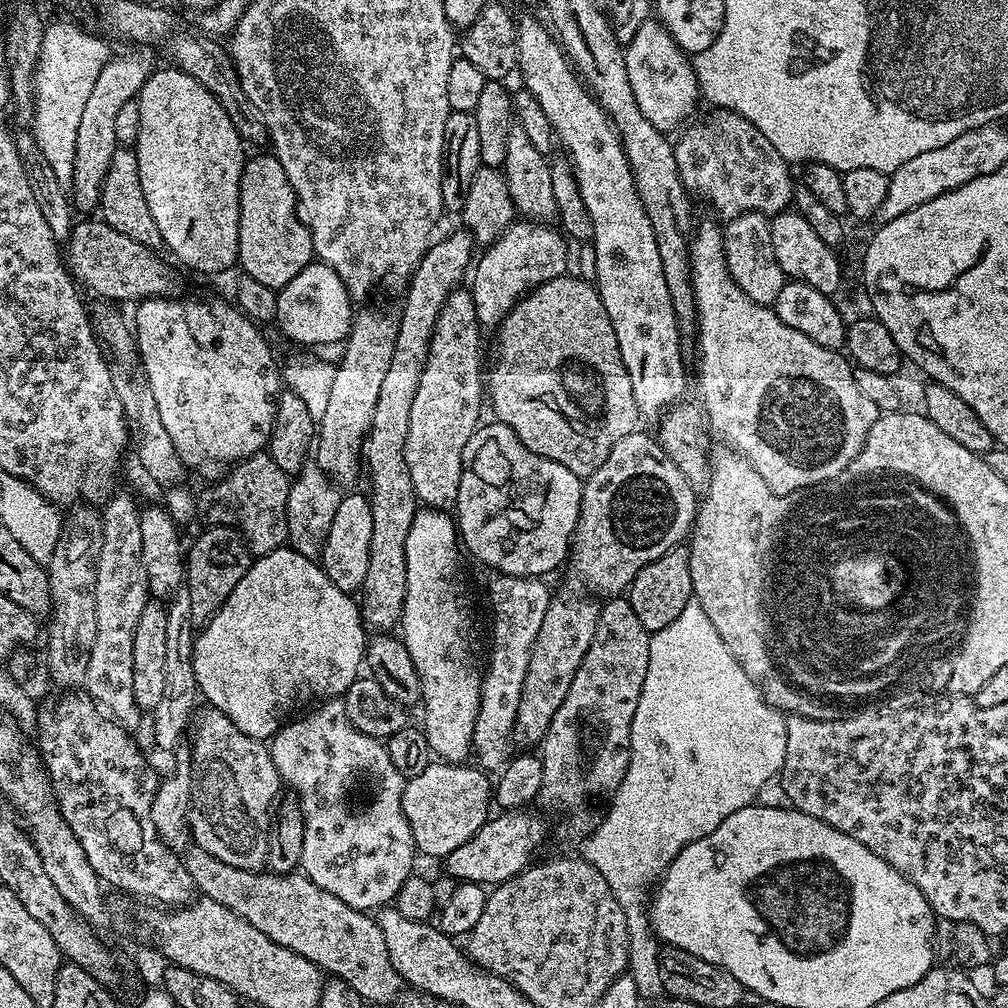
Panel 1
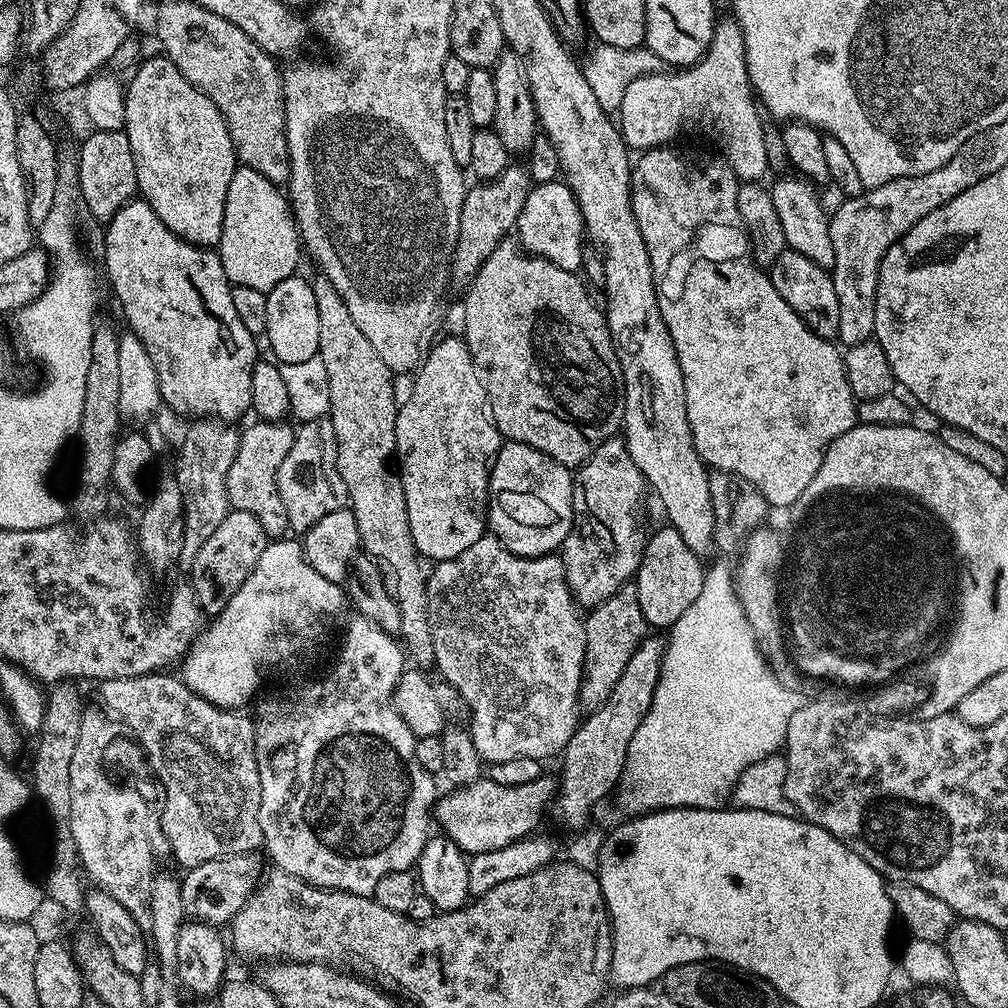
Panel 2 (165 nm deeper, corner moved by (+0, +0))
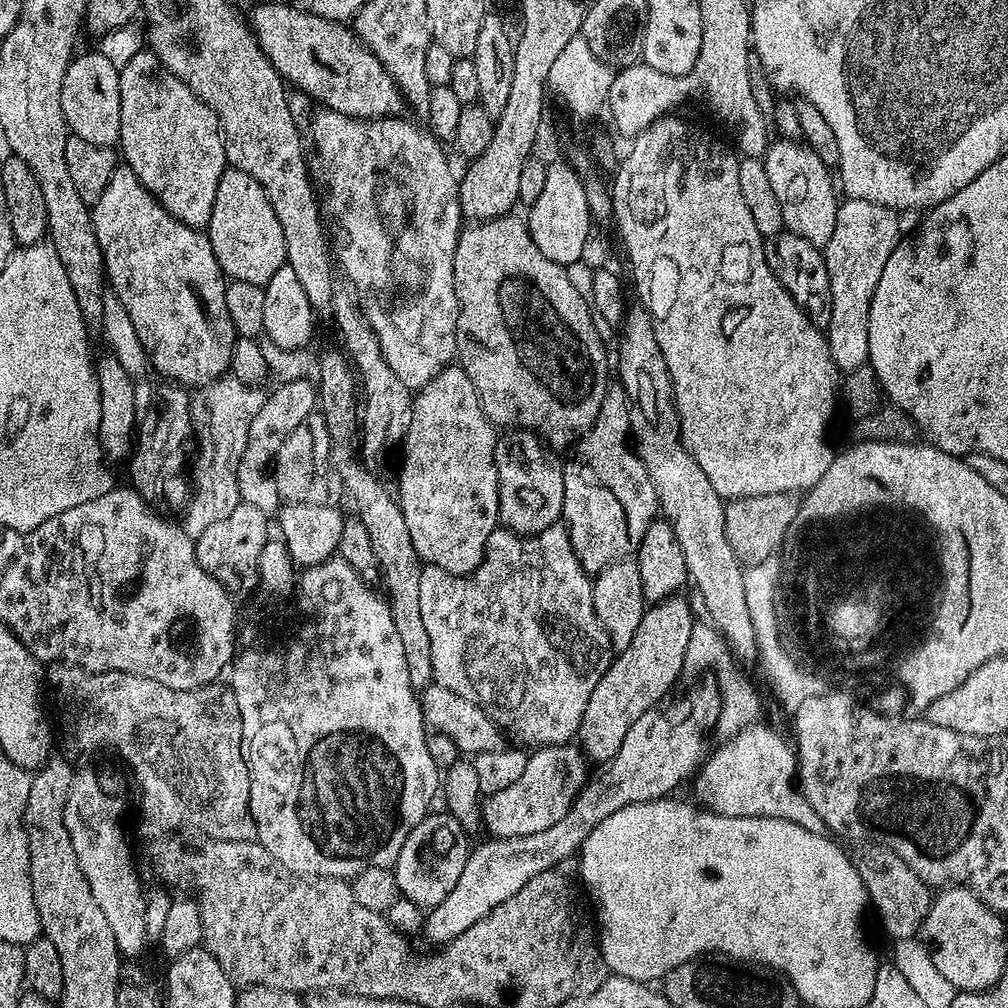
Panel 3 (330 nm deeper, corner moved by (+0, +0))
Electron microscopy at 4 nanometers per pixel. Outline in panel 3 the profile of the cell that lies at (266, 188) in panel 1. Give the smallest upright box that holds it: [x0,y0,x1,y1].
[206,166,286,285]

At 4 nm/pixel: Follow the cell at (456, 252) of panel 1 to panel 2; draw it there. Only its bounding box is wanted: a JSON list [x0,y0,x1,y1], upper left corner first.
[450,163,530,286]

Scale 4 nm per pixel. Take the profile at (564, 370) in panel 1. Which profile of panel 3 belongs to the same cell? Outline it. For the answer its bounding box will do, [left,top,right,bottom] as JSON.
[454,214,610,450]

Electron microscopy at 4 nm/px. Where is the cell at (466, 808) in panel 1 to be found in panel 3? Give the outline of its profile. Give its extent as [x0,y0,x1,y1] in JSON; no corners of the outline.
[482,743,589,840]

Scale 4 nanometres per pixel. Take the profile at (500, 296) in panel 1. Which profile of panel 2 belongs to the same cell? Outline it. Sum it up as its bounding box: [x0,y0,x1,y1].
[514,178,586,273]

